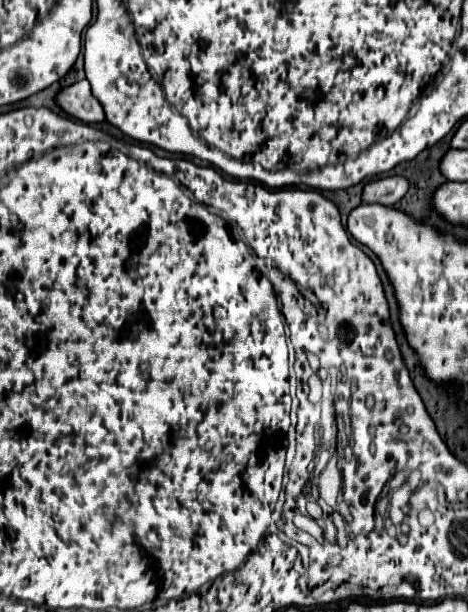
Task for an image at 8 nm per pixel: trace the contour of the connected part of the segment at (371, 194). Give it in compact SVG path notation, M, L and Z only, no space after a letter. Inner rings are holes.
M401 175L383 177L377 181L371 181L365 185L363 191L363 203L383 203L383 205L395 205L409 189L409 181Z

